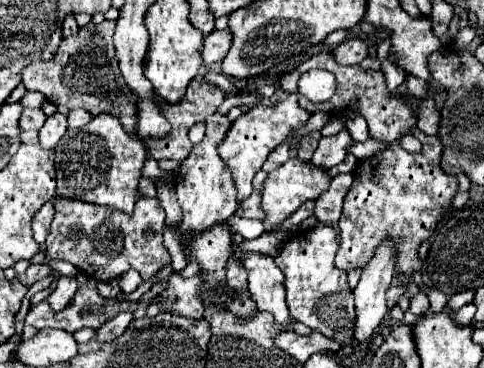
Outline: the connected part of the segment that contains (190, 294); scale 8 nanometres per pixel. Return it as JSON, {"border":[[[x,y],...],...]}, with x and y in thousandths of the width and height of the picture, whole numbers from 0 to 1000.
{"border":[[[355,742],[343,785],[310,813],[310,829],[322,823],[331,845],[368,851],[393,867],[421,867],[421,818],[417,818],[417,753],[401,747],[380,758],[376,742]]]}

